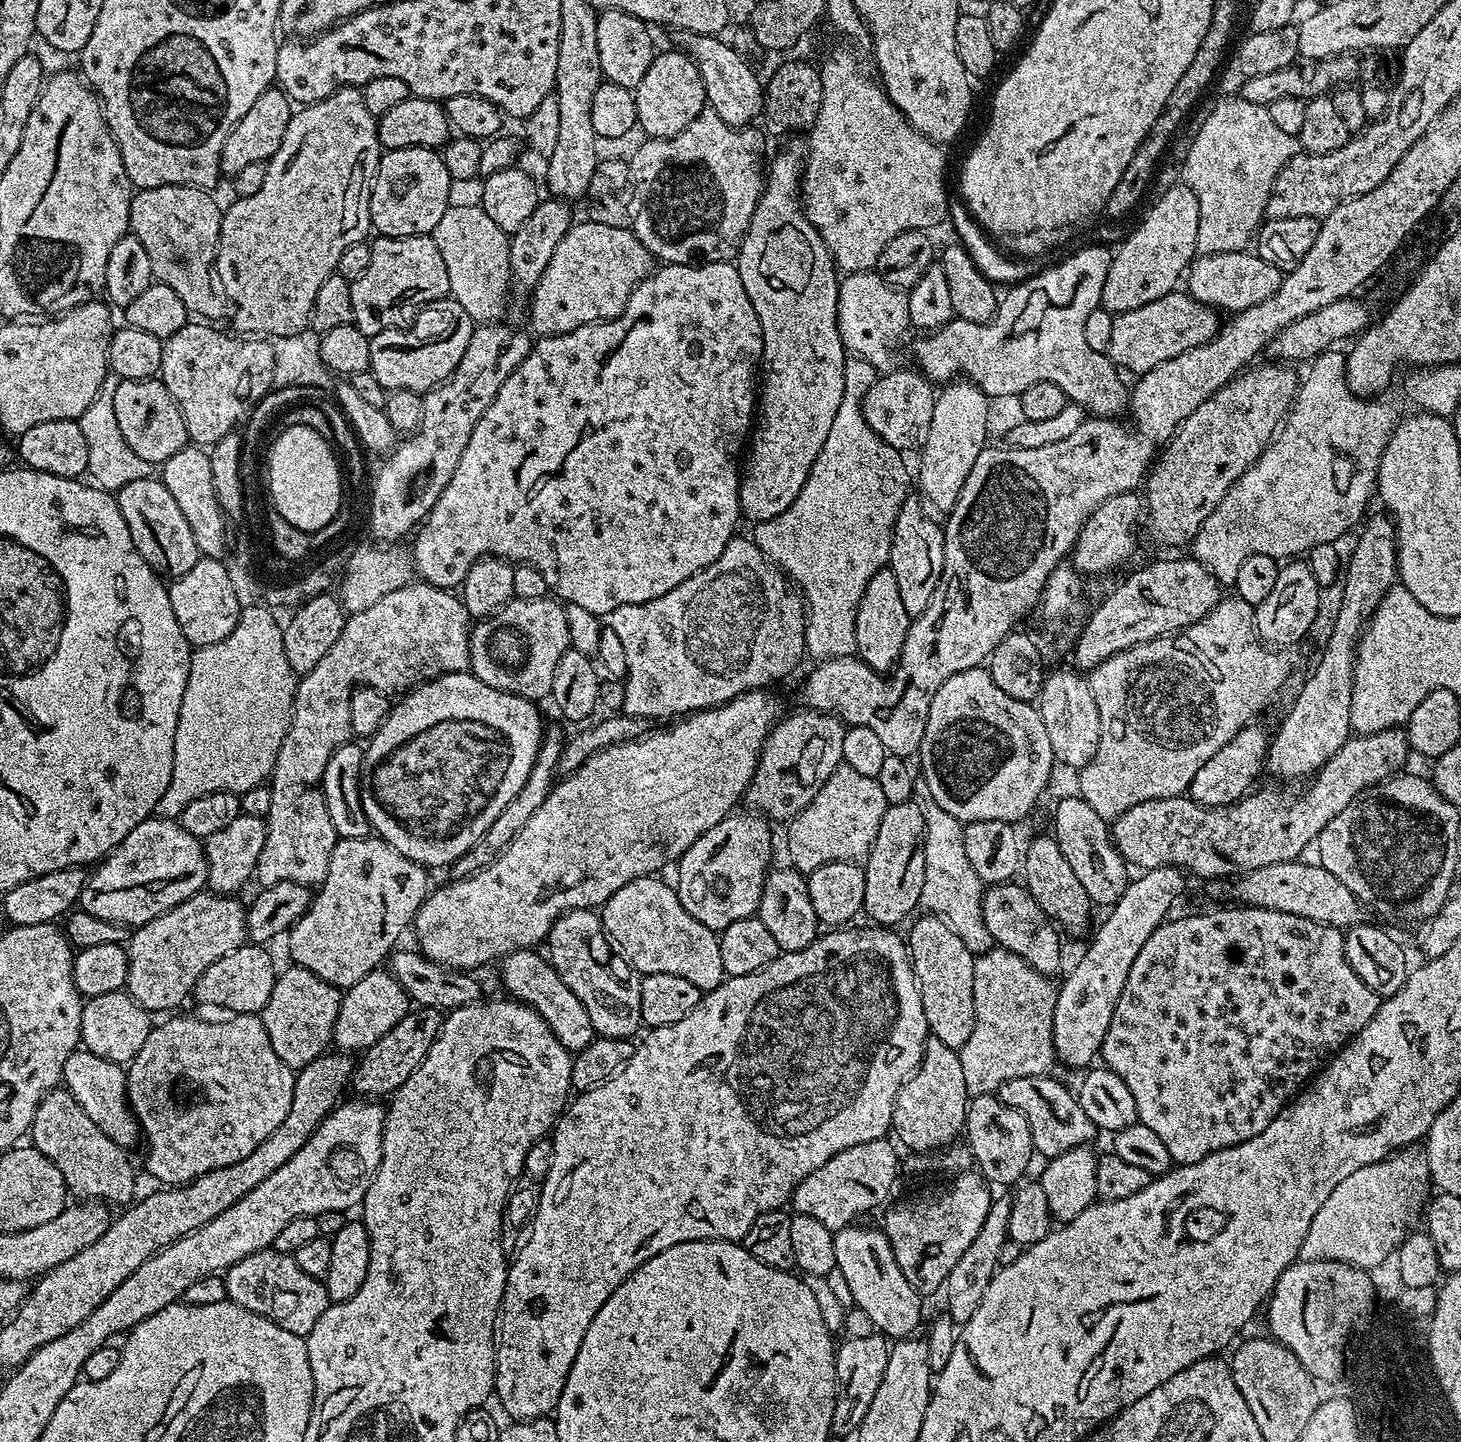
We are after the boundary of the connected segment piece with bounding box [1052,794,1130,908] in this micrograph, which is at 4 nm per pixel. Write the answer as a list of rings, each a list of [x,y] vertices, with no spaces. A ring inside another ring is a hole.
[[[1073,794],[1065,800],[1060,800],[1056,804],[1054,812],[1054,829],[1052,835],[1058,842],[1058,848],[1062,851],[1062,856],[1077,875],[1078,882],[1086,889],[1086,894],[1091,898],[1093,905],[1109,907],[1119,899],[1126,890],[1130,881],[1125,861],[1117,855],[1105,856],[1104,844],[1100,839],[1107,837],[1108,824],[1101,818],[1098,810],[1090,806],[1083,796]]]

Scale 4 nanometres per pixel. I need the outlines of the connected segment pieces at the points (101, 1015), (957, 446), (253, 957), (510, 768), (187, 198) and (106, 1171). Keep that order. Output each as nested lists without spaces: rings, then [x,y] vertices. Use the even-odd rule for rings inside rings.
[[[127,991],[98,994],[84,1000],[80,1039],[83,1047],[87,1051],[98,1054],[98,1058],[106,1058],[121,1066],[131,1064],[138,1054],[138,1050],[142,1050],[142,1046],[149,1034],[152,1033],[153,1027],[154,1020],[148,1009],[137,1004]]]
[[[952,382],[939,389],[930,418],[930,434],[926,434],[920,456],[919,499],[929,513],[947,514],[954,510],[962,494],[962,486],[978,462],[978,454],[989,443],[986,432],[986,410],[989,397],[971,382]]]
[[[245,942],[238,950],[218,958],[218,962],[214,962],[200,975],[198,992],[204,995],[205,1002],[229,1008],[227,1011],[232,1014],[263,1013],[278,975],[278,968],[272,965],[272,956],[268,950],[267,947]]]
[[[471,671],[451,672],[445,676],[439,676],[436,680],[429,680],[427,684],[421,684],[419,688],[412,689],[403,697],[401,704],[391,705],[387,719],[381,721],[380,729],[376,731],[364,748],[363,771],[372,772],[372,788],[376,791],[376,804],[365,803],[364,813],[368,819],[371,831],[379,839],[385,840],[398,854],[410,858],[418,866],[429,870],[455,865],[467,852],[471,851],[480,839],[494,826],[494,822],[510,806],[514,797],[524,789],[530,770],[536,761],[536,755],[540,749],[540,737],[542,735],[542,723],[540,724],[540,712],[533,701],[515,696],[502,690],[494,690],[494,686],[486,686]]]
[[[191,184],[142,188],[132,197],[128,223],[131,235],[142,242],[150,257],[153,277],[182,298],[182,306],[186,306],[189,314],[208,322],[219,318],[221,300],[214,283],[214,265],[216,247],[220,245],[222,208],[216,205],[212,195],[211,191],[194,188]]]
[[[63,1087],[53,1088],[42,1098],[30,1129],[30,1144],[50,1158],[54,1166],[58,1166],[65,1189],[71,1195],[73,1192],[76,1198],[107,1202],[112,1206],[133,1203],[137,1195],[136,1172],[128,1161],[129,1153],[106,1138],[106,1134],[102,1134],[102,1130],[90,1122],[86,1110],[82,1110],[82,1106],[78,1106],[78,1102],[74,1102],[74,1098]]]

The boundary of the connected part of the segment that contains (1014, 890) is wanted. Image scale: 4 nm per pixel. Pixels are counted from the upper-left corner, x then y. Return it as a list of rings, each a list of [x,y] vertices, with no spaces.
[[[1009,882],[985,887],[982,896],[982,918],[992,935],[994,945],[1017,954],[1036,972],[1047,976],[1054,975],[1060,966],[1061,933],[1057,925],[1048,919],[1042,906],[1034,902],[1034,898],[1023,883]]]

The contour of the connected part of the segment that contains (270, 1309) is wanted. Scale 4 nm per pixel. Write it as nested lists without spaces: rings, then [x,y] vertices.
[[[275,1247],[264,1248],[242,1258],[242,1262],[228,1269],[225,1284],[228,1299],[233,1304],[259,1316],[267,1316],[275,1320],[282,1330],[290,1330],[290,1334],[301,1338],[314,1330],[314,1322],[322,1318],[330,1303],[327,1283],[310,1278],[310,1274],[298,1266],[295,1255],[278,1252]]]

